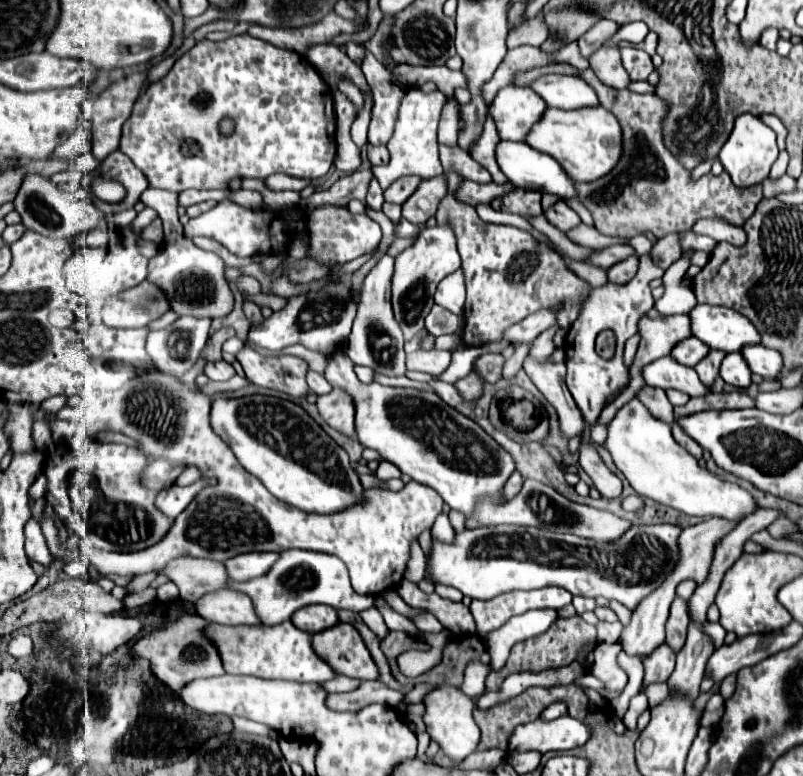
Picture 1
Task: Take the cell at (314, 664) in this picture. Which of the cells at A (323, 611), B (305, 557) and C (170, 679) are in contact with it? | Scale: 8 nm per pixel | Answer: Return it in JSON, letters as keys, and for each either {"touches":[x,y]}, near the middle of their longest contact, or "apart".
{"A":{"touches":[300,628]},"B":{"touches":[275,624]},"C":{"touches":[218,651]}}

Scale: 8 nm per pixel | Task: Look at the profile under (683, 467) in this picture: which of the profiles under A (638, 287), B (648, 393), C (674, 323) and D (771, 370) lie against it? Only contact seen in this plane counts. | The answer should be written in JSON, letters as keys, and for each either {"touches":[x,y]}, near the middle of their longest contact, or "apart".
{"A":{"touches":[606,434]},"B":{"touches":[651,413]},"C":{"touches":[621,407]},"D":"apart"}

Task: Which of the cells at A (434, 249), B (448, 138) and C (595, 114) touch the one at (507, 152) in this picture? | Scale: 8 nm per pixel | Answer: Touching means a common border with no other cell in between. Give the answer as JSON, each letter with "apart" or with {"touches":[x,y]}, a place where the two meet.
{"A":"apart","B":"apart","C":{"touches":[553,158]}}

